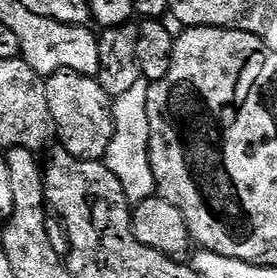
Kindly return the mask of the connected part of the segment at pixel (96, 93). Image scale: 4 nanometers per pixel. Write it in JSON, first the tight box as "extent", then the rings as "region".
{"extent":[46,69,116,161],"region":[[[63,69],[47,78],[46,97],[50,99],[59,144],[67,153],[83,161],[100,161],[107,155],[116,126],[112,118],[113,102],[96,77]]]}

